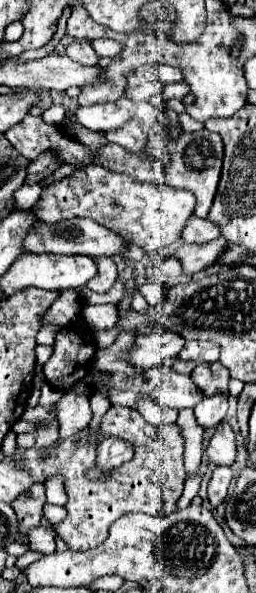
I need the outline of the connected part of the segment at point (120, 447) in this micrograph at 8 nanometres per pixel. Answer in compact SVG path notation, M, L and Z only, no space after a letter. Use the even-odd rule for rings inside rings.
M106 437L98 443L96 447L96 461L98 461L98 471L112 471L120 467L122 463L130 461L134 457L134 447L130 447L128 441L120 437Z

